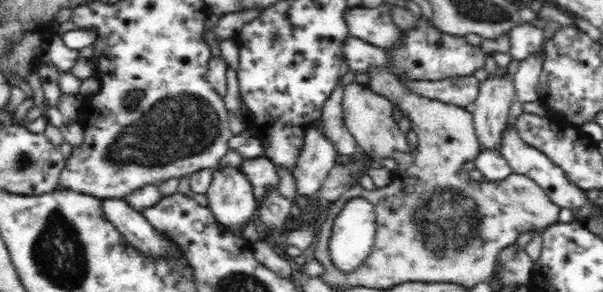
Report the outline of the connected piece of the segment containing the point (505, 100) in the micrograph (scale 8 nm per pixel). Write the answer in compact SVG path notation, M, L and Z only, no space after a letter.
M508 74L503 78L489 75L490 77L487 80L480 82L477 100L470 109L470 113L473 114L473 122L475 122L477 143L481 143L481 150L478 152L487 149L500 152L501 139L507 124L507 114L516 100L513 77Z

